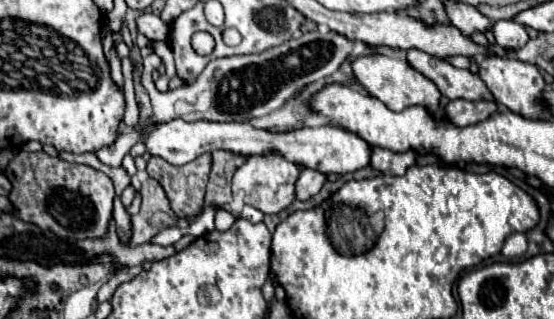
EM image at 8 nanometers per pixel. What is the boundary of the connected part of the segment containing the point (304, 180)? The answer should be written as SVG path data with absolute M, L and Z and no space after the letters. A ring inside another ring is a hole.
M302 169L300 177L296 181L296 199L306 201L306 199L314 197L322 189L324 181L326 181L326 175L322 175L314 169Z

